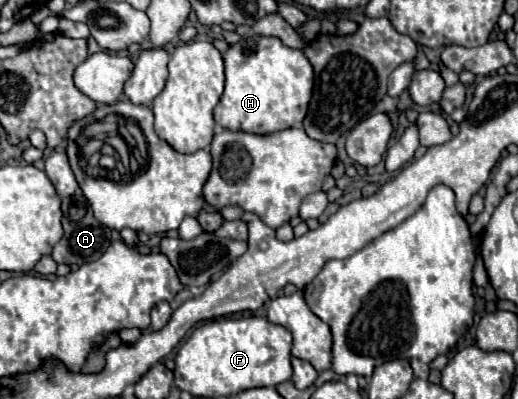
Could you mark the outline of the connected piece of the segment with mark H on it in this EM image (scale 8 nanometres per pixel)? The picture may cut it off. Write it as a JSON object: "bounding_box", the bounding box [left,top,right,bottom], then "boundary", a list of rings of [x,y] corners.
{"bounding_box":[214,34,314,134],"boundary":[[[254,34],[230,44],[224,56],[226,86],[214,108],[214,120],[228,130],[272,134],[298,126],[306,112],[314,86],[314,70],[302,50],[288,48],[280,38]]]}

